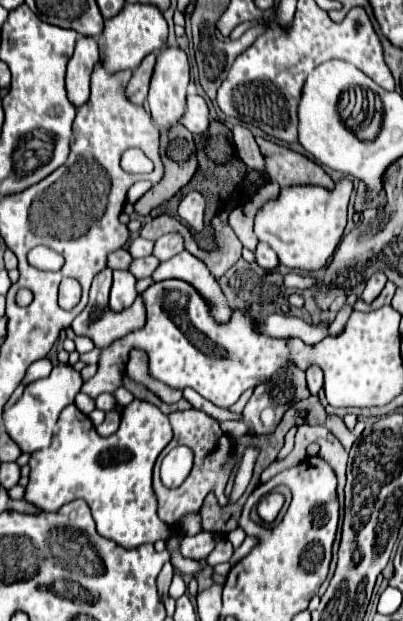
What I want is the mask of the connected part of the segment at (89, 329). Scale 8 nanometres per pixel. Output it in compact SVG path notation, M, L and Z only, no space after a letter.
M104 268L92 280L88 306L72 322L74 334L90 338L96 348L106 348L114 340L144 326L144 318L108 318L110 310L106 308L110 286L112 286L112 270Z

